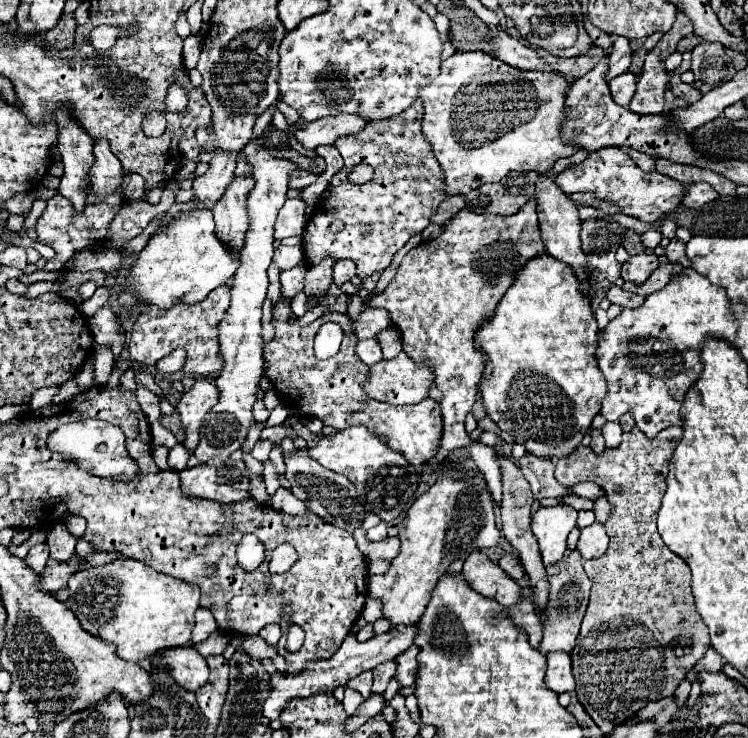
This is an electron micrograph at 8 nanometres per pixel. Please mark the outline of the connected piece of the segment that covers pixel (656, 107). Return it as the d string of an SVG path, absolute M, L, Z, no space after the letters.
M677 13L677 21L673 23L673 27L661 37L655 49L647 53L635 97L629 105L633 113L639 113L639 115L663 113L663 101L665 101L665 91L669 83L669 75L665 71L665 59L675 51L677 41L691 33L693 33L691 21L683 13Z

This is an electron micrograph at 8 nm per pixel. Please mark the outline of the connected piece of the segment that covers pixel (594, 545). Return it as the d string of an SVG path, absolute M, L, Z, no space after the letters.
M593 523L583 529L583 537L579 537L579 541L577 541L577 551L581 553L583 559L595 559L605 553L607 543L609 543L609 537L607 537L603 525Z

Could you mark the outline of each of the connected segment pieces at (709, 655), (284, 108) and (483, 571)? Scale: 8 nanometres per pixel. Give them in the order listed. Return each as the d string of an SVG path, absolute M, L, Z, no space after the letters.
M709 649L709 651L705 653L705 657L686 674L686 677L691 682L694 682L697 672L711 671L711 673L717 673L717 671L721 671L721 665L723 665L723 659L715 653L715 649Z
M278 99L275 104L277 109L283 113L289 125L295 125L295 123L297 123L297 121L300 119L300 115L297 113L297 111L295 111L295 109L287 105L281 99Z
M475 551L467 557L463 565L463 577L477 593L497 599L505 607L517 603L523 597L519 583L513 581L499 565L495 565L481 551Z

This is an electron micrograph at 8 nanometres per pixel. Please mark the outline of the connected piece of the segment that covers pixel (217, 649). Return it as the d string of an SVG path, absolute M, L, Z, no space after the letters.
M217 629L217 633L211 633L211 637L207 637L207 641L201 641L199 645L193 645L203 657L209 657L209 655L219 655L219 653L223 653L223 649L227 647L227 643L229 643L229 637L227 637L227 633L219 633L219 629Z

